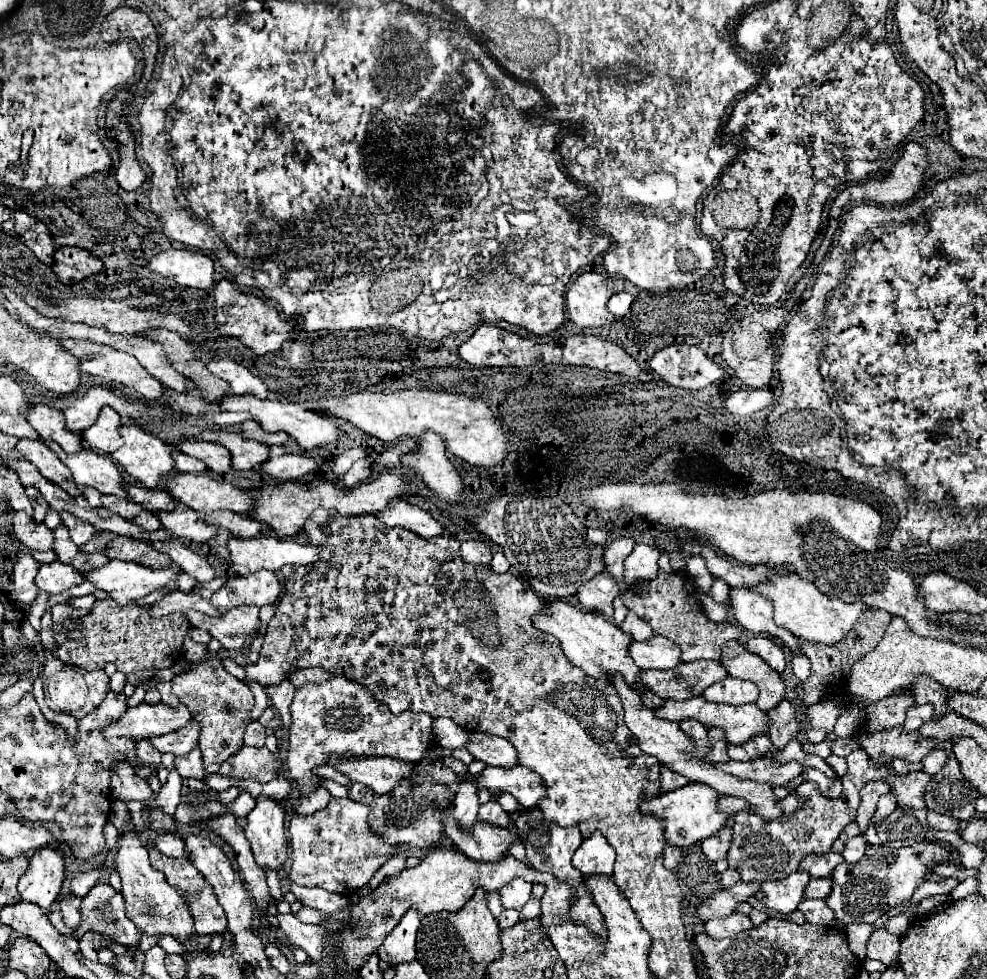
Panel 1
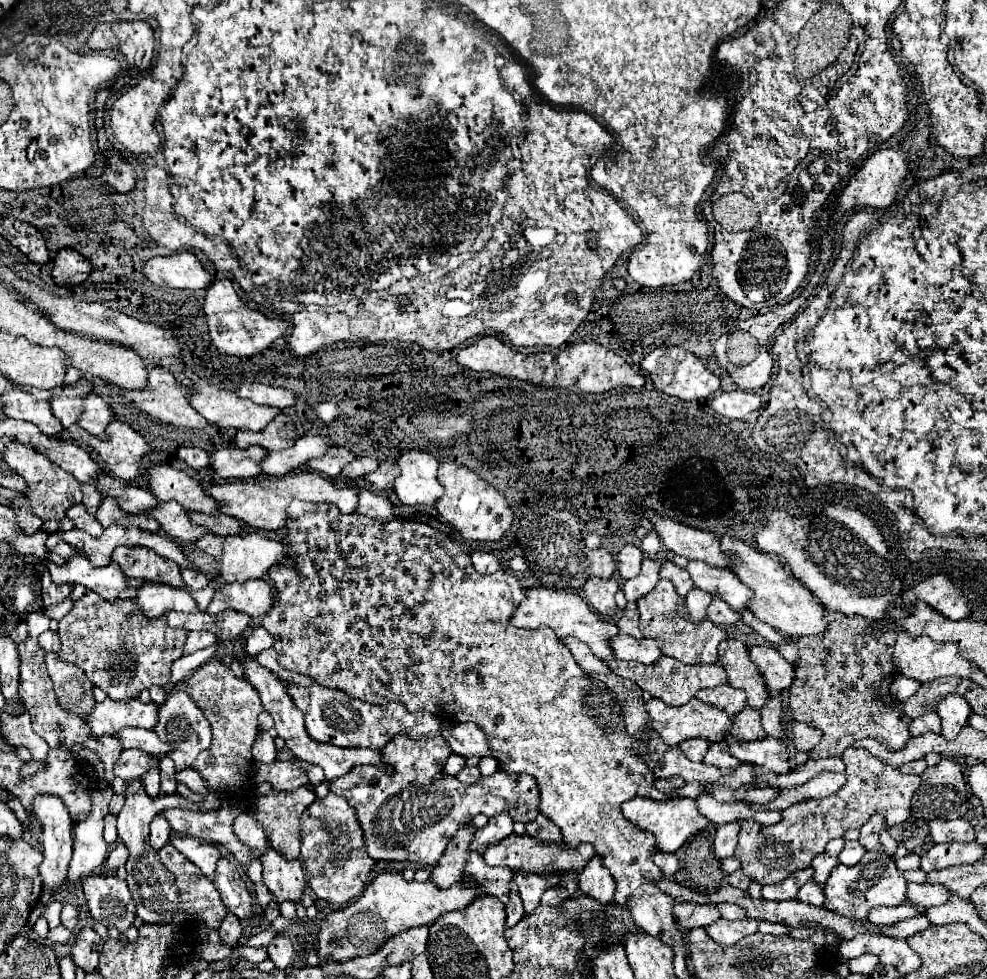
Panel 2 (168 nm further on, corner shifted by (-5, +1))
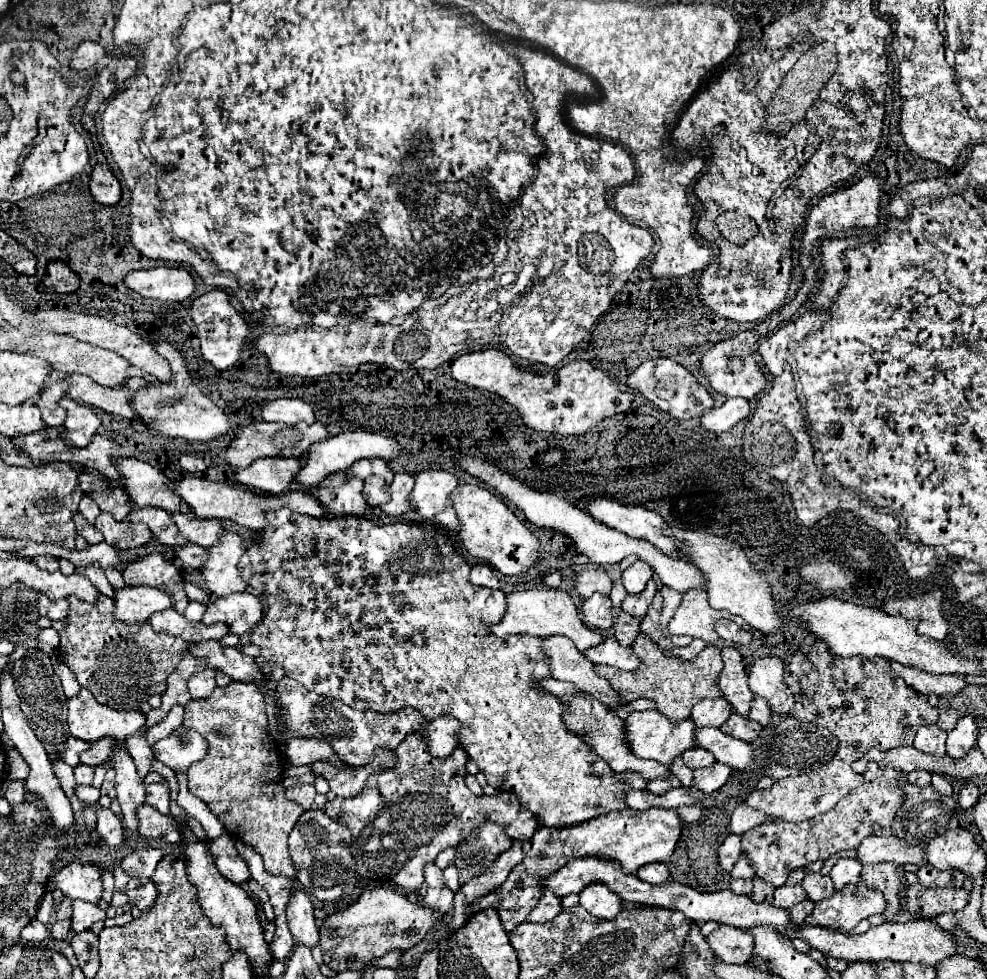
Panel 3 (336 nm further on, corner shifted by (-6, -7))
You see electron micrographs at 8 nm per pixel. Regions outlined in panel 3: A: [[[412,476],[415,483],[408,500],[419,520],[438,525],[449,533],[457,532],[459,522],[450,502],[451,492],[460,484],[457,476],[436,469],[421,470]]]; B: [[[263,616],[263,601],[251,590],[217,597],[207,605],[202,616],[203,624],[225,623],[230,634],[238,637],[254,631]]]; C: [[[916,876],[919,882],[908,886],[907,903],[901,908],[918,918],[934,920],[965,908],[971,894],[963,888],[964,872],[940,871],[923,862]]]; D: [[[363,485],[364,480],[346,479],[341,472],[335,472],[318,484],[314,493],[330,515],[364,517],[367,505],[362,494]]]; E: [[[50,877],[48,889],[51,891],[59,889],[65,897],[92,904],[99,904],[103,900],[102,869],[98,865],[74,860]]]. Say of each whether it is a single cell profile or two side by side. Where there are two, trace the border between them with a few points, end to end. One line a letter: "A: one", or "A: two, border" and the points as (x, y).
A: one
B: one
C: two, border (918, 883), (926, 887), (962, 887)
D: one
E: one

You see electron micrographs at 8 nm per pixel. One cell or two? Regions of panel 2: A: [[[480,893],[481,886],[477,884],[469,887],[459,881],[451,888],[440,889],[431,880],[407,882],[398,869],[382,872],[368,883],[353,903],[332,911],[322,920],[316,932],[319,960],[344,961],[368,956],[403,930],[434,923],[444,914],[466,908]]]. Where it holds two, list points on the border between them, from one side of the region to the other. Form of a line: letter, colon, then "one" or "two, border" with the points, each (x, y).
A: one

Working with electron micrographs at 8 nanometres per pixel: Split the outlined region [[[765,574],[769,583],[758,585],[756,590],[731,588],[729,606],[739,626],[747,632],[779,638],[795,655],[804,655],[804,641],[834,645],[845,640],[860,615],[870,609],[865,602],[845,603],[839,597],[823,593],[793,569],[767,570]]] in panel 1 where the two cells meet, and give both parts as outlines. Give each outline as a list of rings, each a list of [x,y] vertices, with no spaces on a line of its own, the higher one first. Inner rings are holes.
[[[793,569],[778,572],[767,570],[765,574],[769,583],[758,585],[756,591],[773,602],[775,623],[804,641],[824,645],[839,643],[852,632],[860,615],[870,609],[865,602],[845,603],[839,597],[823,593],[814,583],[801,578]]]
[[[731,588],[729,606],[739,626],[753,634],[779,638],[795,655],[804,655],[804,640],[777,625],[774,605],[754,589]]]

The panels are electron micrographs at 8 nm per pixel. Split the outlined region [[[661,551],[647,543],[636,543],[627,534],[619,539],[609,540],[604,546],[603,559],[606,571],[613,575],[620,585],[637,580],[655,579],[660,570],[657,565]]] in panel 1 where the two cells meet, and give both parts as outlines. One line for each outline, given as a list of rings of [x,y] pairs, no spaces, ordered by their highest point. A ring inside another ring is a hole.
[[[624,534],[624,537],[619,537],[615,541],[609,540],[604,546],[603,559],[606,571],[613,575],[620,585],[623,585],[625,578],[625,558],[633,551],[635,544],[633,539]]]
[[[636,543],[633,551],[625,558],[625,578],[623,585],[637,580],[655,579],[660,570],[657,565],[661,551],[647,543]]]

